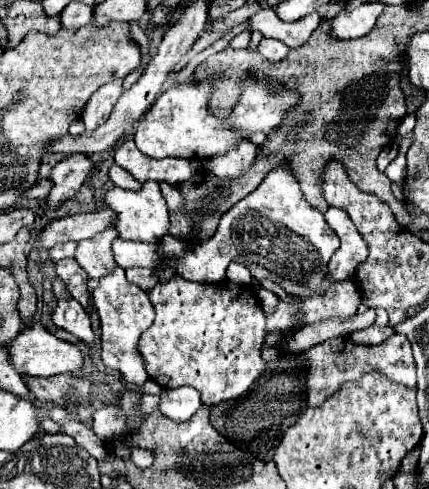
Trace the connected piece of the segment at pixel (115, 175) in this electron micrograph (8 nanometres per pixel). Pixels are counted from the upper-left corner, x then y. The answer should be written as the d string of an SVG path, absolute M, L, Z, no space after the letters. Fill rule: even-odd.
M113 165L113 167L109 169L109 179L111 179L117 187L121 187L121 189L137 191L139 187L143 187L143 183L139 183L133 175L129 175L129 171L125 171L125 169L119 167L119 165Z

